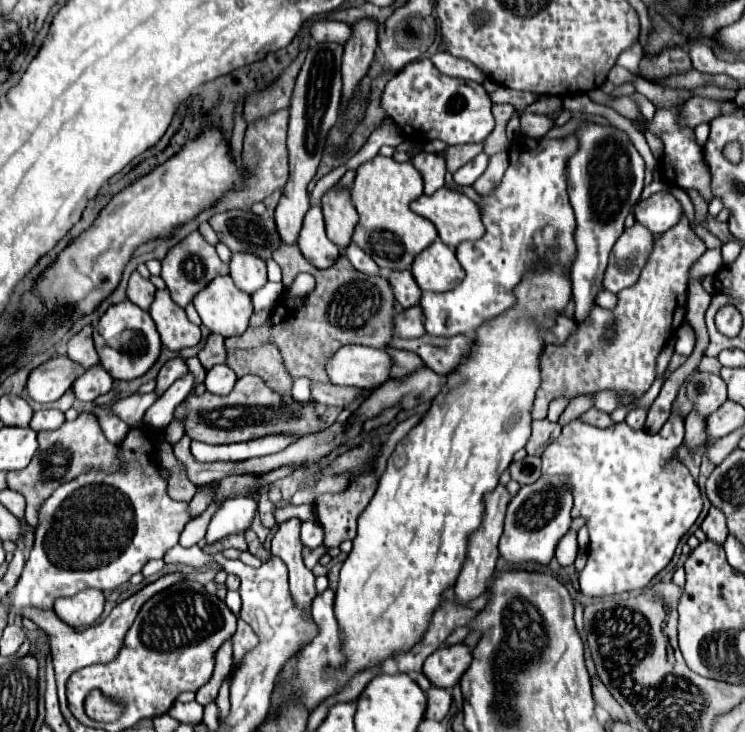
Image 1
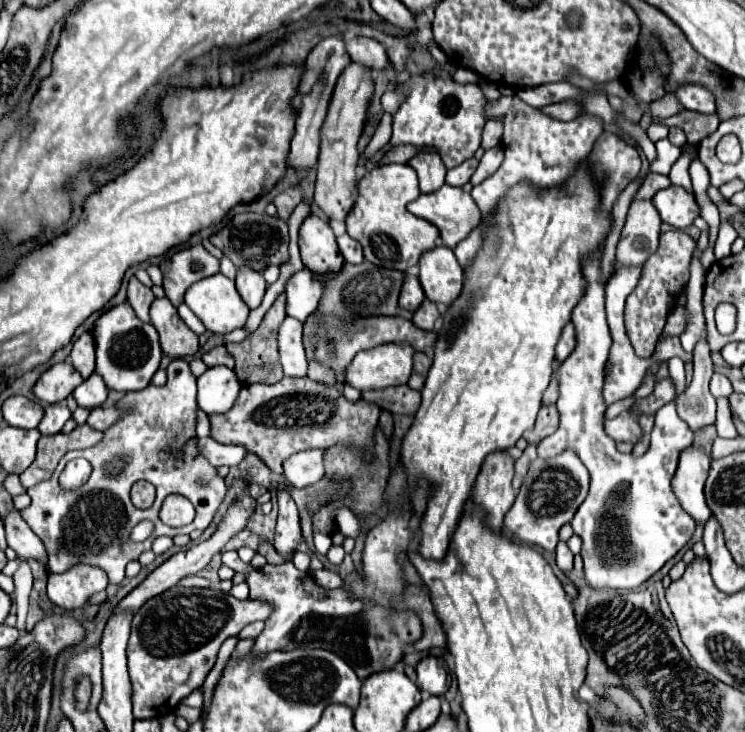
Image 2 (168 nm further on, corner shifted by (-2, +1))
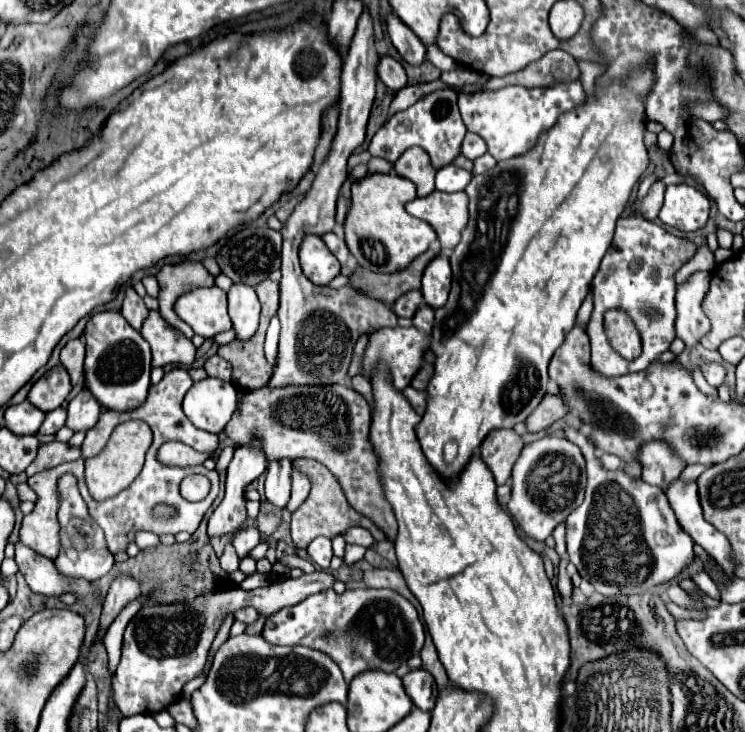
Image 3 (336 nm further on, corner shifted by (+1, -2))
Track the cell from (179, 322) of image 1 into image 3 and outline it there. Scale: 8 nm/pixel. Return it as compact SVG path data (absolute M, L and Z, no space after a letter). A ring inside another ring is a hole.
M152 310L150 316L144 320L140 334L148 340L152 348L152 366L166 366L166 364L182 364L190 366L194 362L196 348L194 344L172 328L158 310Z

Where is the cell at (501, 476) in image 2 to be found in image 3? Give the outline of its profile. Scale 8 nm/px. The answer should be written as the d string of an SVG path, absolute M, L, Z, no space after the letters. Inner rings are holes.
M514 430L504 432L490 432L484 438L484 444L480 446L480 458L494 474L494 480L498 486L506 484L506 480L512 476L512 468L520 456L524 442Z

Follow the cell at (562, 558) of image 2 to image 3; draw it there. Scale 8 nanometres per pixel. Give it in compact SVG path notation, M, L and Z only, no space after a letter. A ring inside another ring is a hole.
M566 558L560 560L560 564L558 564L558 592L562 596L570 596L572 594L572 580L570 580L570 576L566 572L566 566L568 566L568 560Z

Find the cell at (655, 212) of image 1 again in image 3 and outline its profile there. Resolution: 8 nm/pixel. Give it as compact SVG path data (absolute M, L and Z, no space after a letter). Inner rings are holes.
M678 184L666 186L660 220L666 226L692 232L706 224L710 214L710 200L694 186Z

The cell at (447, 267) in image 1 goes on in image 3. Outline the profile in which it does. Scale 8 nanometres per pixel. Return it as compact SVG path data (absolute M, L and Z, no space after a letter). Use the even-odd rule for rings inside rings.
M440 252L424 270L422 276L422 296L428 306L434 310L444 306L448 300L450 292L450 282L452 282L452 270L450 270L450 260L444 252Z

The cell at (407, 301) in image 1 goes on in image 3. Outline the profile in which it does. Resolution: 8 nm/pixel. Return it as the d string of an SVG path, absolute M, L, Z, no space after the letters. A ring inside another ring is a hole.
M410 290L410 292L406 292L404 296L400 296L400 298L396 300L394 312L396 312L396 316L400 316L400 318L412 318L414 312L418 310L420 302L422 302L422 292L420 292L420 290Z

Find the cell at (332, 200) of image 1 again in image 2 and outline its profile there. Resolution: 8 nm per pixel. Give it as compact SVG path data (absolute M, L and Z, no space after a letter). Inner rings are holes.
M351 63L341 77L337 79L335 91L329 101L327 117L321 129L321 143L319 143L319 167L317 167L317 183L315 183L315 197L313 201L323 209L329 219L345 219L353 207L353 191L357 185L355 169L357 169L357 141L363 133L363 121L367 111L367 101L373 95L373 77L371 69Z

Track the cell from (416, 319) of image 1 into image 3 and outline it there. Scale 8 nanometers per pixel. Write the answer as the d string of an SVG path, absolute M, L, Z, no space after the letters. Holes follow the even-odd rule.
M422 304L422 306L418 308L418 312L414 314L414 318L412 318L412 324L414 324L418 330L430 334L432 322L434 322L434 310L432 310L428 304Z

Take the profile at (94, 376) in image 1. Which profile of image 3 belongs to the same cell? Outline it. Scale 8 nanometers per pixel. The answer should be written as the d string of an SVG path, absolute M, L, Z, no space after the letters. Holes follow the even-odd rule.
M84 388L82 392L78 392L70 404L68 404L68 428L72 428L74 432L80 430L90 430L96 420L100 416L100 404L98 400L92 396L92 392L88 388Z

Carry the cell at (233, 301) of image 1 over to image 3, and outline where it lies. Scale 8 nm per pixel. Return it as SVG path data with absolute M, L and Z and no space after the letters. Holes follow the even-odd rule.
M218 286L196 288L176 300L176 314L204 338L214 338L232 328L226 292Z

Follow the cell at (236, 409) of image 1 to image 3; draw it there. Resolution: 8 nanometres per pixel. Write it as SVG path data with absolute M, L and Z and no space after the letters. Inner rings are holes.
M346 384L332 386L282 386L258 388L242 396L238 410L226 424L224 432L236 446L252 442L262 444L266 462L282 458L314 458L322 462L342 484L348 502L364 516L376 522L388 536L396 536L396 518L390 502L384 496L380 480L380 460L370 442L372 412L364 396Z

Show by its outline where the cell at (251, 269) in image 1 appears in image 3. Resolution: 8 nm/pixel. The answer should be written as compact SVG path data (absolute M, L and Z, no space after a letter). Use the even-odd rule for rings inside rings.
M232 284L228 290L228 312L238 334L238 340L248 340L258 328L260 300L256 290L246 284Z

